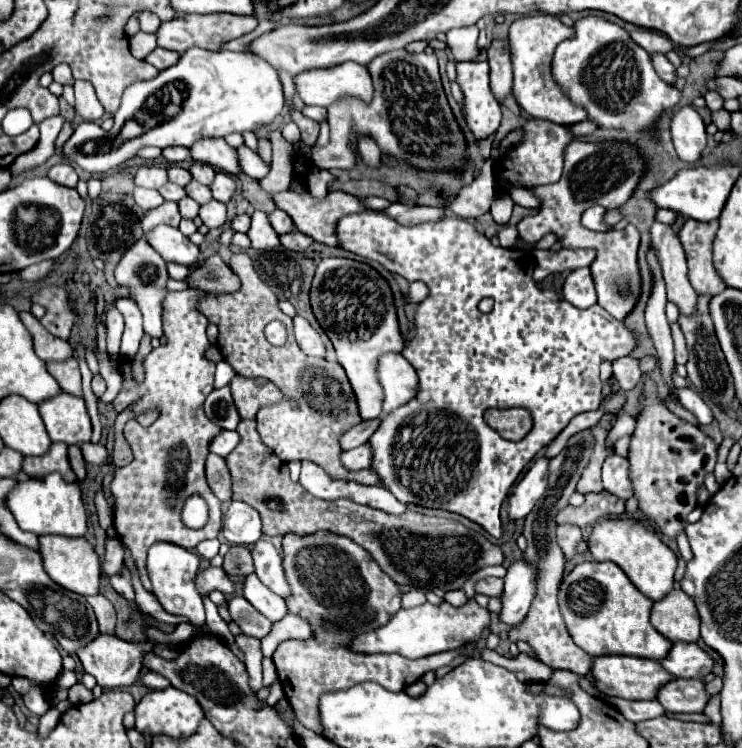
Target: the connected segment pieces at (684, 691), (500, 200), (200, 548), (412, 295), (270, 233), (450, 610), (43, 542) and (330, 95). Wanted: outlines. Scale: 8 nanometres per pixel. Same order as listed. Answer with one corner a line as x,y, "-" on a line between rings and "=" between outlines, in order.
670,680
658,688
656,700
666,712
688,714
702,712
708,702
708,694
704,692
704,684
700,680
=
506,193
496,195
491,205
490,213
494,221
500,225
506,225
511,217
514,202
=
218,539
205,540
196,546
199,555
207,560
211,560
219,553
220,542
=
412,282
408,286
408,292
402,294
402,296
404,296
406,304
418,304
418,302
422,302
428,296
428,288
422,282
=
260,210
254,212
252,226
246,234
252,242
252,248
256,248
256,250
268,250
268,248
278,248
280,246
278,234
268,224
268,214
266,212
260,212
=
476,600
466,602
462,608
454,608
448,602
442,602
440,606
434,606
430,602
416,606
416,608
402,608
398,610
388,624
370,630
366,634
354,636
348,646
356,654
388,654
396,652
406,658
424,658
430,654
456,650
464,642
474,642
480,638
482,630
490,624
490,612
476,604
=
38,536
38,542
40,542
38,552
42,554
44,568
56,584
60,584
76,594
82,594
82,596
92,596
98,592
98,588
100,588
100,558
96,556
94,548
86,542
86,538
=
344,62
332,68
316,68
294,76
296,94
304,104
330,106
342,96
356,96
364,102
372,100
370,74
362,64

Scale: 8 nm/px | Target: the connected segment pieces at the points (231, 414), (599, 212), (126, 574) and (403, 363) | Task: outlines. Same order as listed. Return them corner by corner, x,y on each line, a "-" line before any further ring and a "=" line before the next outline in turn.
228,386
208,394
208,398
204,402
204,412
222,430
236,430
236,426
240,422
240,416
238,416
238,410
234,406
=
592,206
582,214
582,224
596,232
608,232
608,230
612,230
612,226
604,222
604,214
606,214
606,208
=
126,566
120,570
120,574
116,574
116,576
110,578
110,584
114,586
114,590
116,590
120,596
124,596
126,600
134,600
132,578
130,578
130,570
128,570
=
384,354
378,360
378,380
384,390
382,414
406,404
418,388
418,376
402,354

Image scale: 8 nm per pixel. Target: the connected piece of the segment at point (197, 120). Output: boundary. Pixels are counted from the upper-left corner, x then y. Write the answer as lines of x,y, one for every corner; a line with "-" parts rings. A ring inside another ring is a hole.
190,48
180,56
180,62
164,72
160,72
154,80
146,80
140,84
132,84
130,88
124,90
120,108
116,114
120,114
120,120
116,120
118,130
114,128
112,132
104,132
96,122
84,122
80,124
72,138
64,144
64,154
76,162
80,168
92,174
106,174
118,166
122,166
128,158
136,156
138,148
142,146
158,146
158,148
168,148
168,146
186,146
190,148
196,140
204,136
226,136
230,132
244,132
252,130
258,132
264,124
270,124
284,108
284,94
282,94
282,84
278,78
278,72
260,56
252,52
210,52
202,48
-
164,88
174,88
178,100
174,102
180,106
172,118
164,120
162,124
146,130
144,134
122,142
120,146
110,146
106,152
100,152
100,146
104,140
110,144
122,130
122,126
136,116
138,110
144,108
146,98
156,94
158,90
-
86,142
96,144
96,152
84,154
82,146

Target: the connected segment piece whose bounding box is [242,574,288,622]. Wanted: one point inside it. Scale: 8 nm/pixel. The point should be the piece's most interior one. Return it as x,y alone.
265,601

